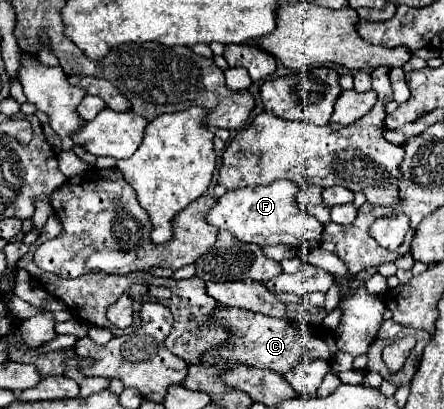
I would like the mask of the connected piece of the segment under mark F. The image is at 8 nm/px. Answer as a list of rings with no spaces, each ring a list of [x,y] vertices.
[[[275,180],[267,186],[245,186],[225,192],[217,206],[207,214],[207,222],[219,230],[231,232],[241,242],[251,244],[287,244],[293,248],[319,248],[323,236],[323,224],[309,216],[297,202],[301,186],[291,180]]]

